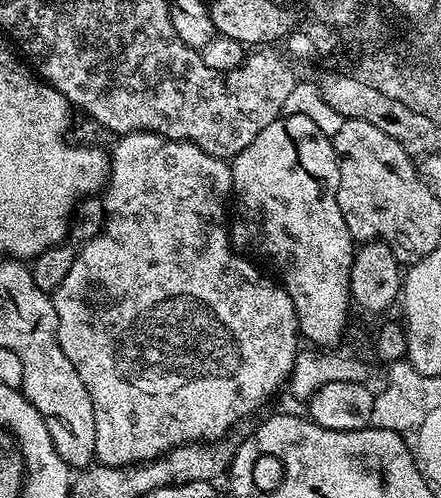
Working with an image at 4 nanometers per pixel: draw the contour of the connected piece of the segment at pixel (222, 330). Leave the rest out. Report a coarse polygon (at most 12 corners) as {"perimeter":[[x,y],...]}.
{"perimeter":[[110,149],[51,294],[95,460],[215,441],[289,380],[232,166]]}

